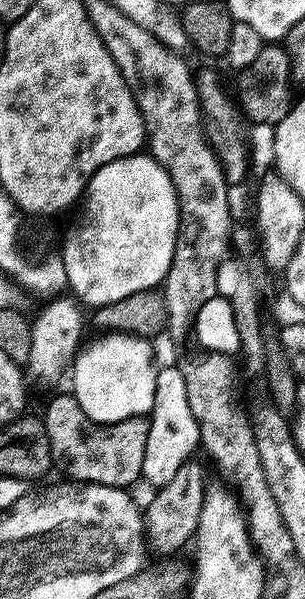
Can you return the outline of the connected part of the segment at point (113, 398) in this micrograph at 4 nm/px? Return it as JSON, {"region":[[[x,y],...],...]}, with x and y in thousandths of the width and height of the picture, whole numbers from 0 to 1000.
{"region":[[[341,558],[331,568],[315,568],[289,583],[266,586],[233,609],[236,648],[256,678],[298,701],[318,708],[393,708],[443,694],[485,694],[505,678],[505,651],[511,649],[515,609],[498,609],[498,574],[482,566],[436,559]]]}

